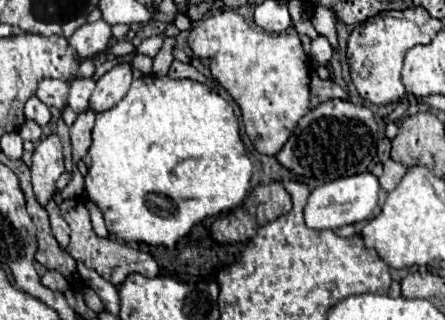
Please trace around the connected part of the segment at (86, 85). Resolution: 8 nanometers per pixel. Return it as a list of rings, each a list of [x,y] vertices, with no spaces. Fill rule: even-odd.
[[[76,78],[69,86],[69,106],[79,114],[88,109],[92,89],[96,86],[93,78]]]

